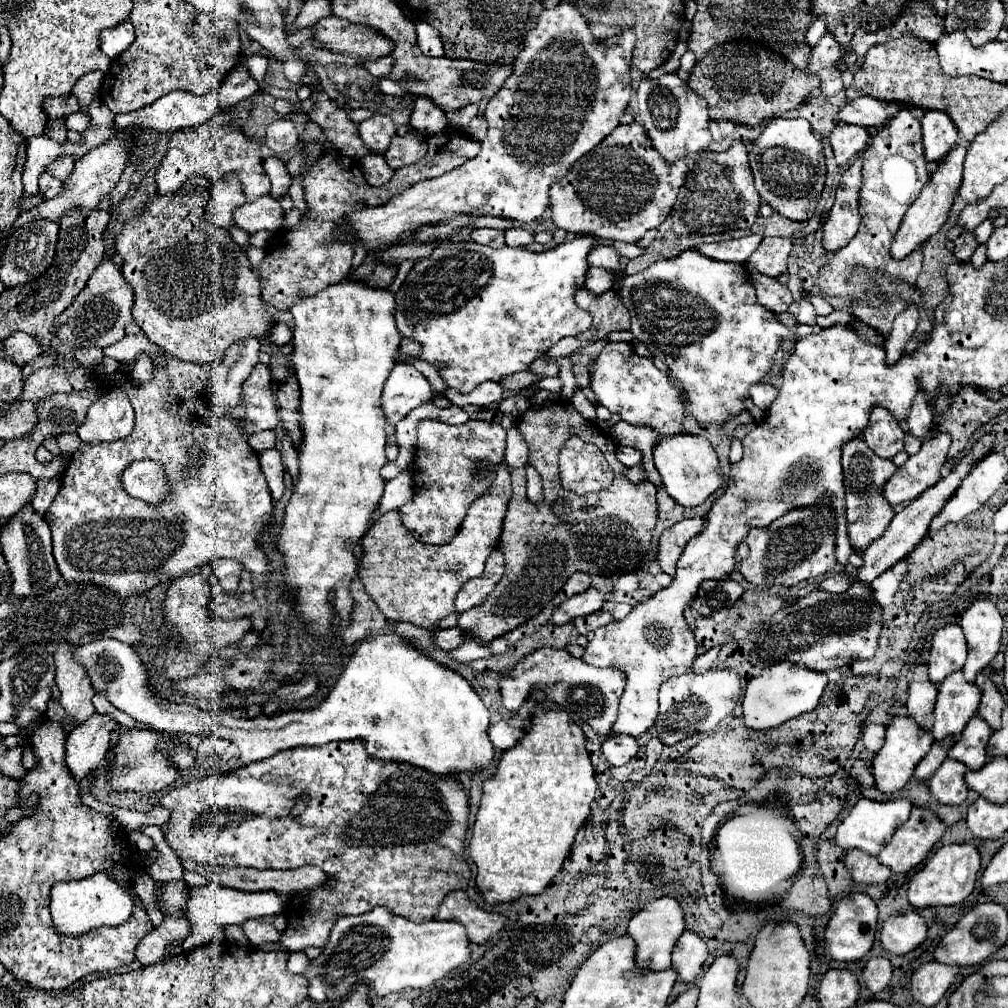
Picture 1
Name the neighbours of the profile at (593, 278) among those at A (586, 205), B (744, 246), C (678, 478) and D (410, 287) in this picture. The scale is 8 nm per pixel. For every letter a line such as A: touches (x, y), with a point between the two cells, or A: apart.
A: apart
B: apart
C: apart
D: touches (585, 275)

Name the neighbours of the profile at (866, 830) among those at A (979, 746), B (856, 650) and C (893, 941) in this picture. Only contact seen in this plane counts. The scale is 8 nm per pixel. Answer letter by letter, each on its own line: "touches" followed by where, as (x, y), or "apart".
A: apart
B: apart
C: apart

